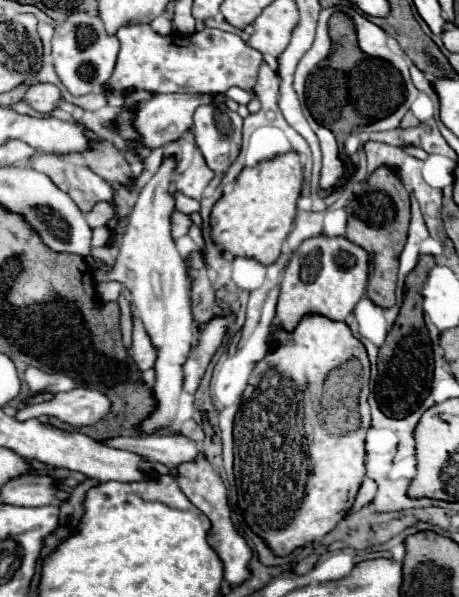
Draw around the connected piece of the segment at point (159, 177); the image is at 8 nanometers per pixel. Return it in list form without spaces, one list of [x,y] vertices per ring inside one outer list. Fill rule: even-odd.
[[[165,158],[157,174],[141,190],[139,200],[133,212],[129,214],[129,222],[125,226],[125,234],[119,246],[119,256],[111,272],[95,276],[95,282],[117,280],[131,290],[133,302],[139,310],[139,316],[151,338],[151,344],[157,350],[155,384],[151,388],[157,406],[139,424],[139,436],[171,432],[177,406],[179,406],[179,396],[183,390],[183,362],[189,358],[191,342],[195,342],[187,266],[175,248],[175,242],[171,238],[171,224],[169,224],[171,214],[175,210],[175,198],[169,194],[167,188],[173,174],[175,174],[175,160]]]

